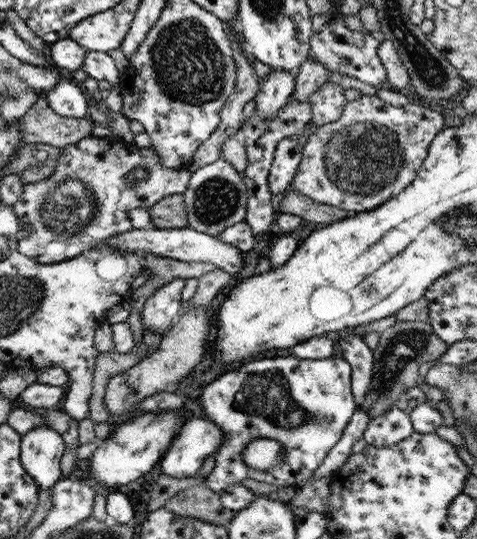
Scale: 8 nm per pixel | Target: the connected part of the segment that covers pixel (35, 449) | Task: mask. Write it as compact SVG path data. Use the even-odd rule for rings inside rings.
M37 426L22 437L21 462L40 490L49 489L60 481L63 454L63 439L56 427Z

